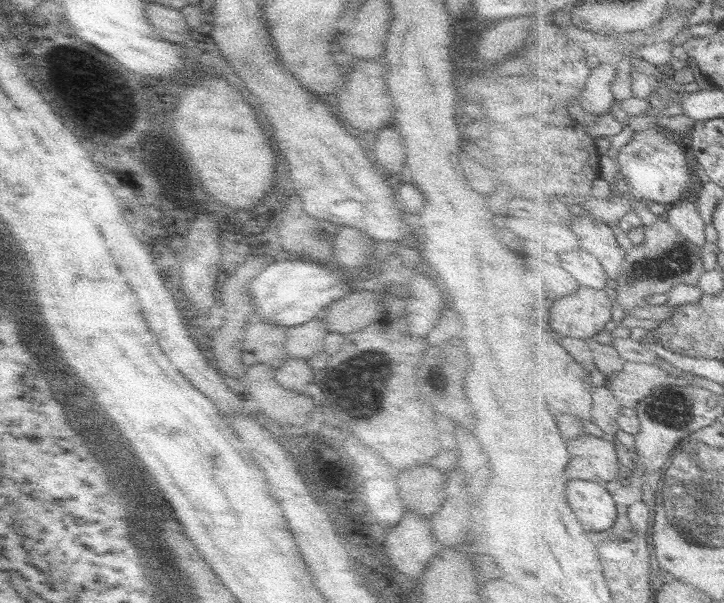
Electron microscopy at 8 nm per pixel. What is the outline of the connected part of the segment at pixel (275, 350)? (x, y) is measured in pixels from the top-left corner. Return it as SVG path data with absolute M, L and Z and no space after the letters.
M268 322L248 324L244 338L244 364L254 366L256 362L266 362L272 368L282 366L288 360L286 354L286 328Z

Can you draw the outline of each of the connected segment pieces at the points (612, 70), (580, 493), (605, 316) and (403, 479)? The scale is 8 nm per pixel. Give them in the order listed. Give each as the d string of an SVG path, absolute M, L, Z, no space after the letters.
M601 64L593 70L592 80L588 82L586 94L582 98L582 106L594 116L610 114L618 102L612 92L614 81L618 77L617 64Z
M570 480L568 498L586 530L605 532L618 520L616 498L608 492L606 484Z
M584 286L576 294L558 300L556 306L552 308L552 326L558 334L562 334L562 338L570 336L589 341L595 338L598 332L603 332L610 322L612 322L612 300L606 290L592 290Z
M430 462L402 470L398 474L398 486L406 508L420 514L436 514L446 498L446 474Z

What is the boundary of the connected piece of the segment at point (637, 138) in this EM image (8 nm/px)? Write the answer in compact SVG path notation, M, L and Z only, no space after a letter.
M654 129L636 132L631 143L627 144L617 154L617 159L621 164L621 172L628 184L627 194L614 192L606 199L591 197L588 198L583 208L591 211L598 222L616 228L620 227L621 220L629 212L632 212L637 204L648 206L650 202L660 202L660 204L671 207L684 202L694 192L692 184L694 184L695 177L692 176L692 164L690 164L686 149L684 144L672 140L668 136L668 132Z

